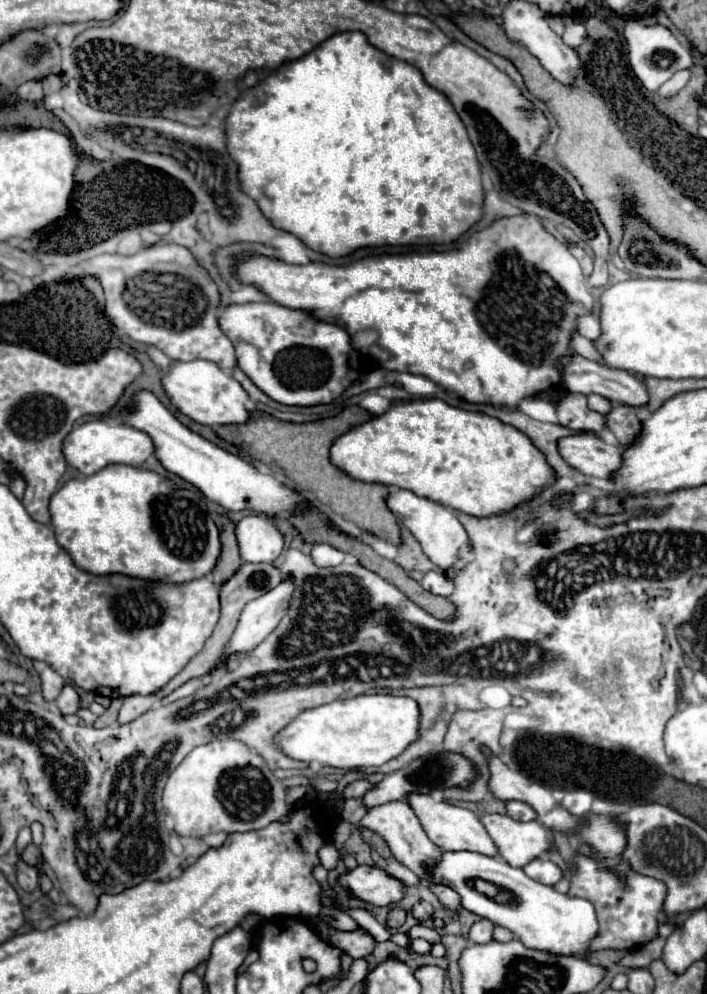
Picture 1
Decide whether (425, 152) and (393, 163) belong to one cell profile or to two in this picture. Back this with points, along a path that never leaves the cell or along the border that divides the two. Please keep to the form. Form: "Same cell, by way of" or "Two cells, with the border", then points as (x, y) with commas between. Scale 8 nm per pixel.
Same cell, by way of (409, 153)

